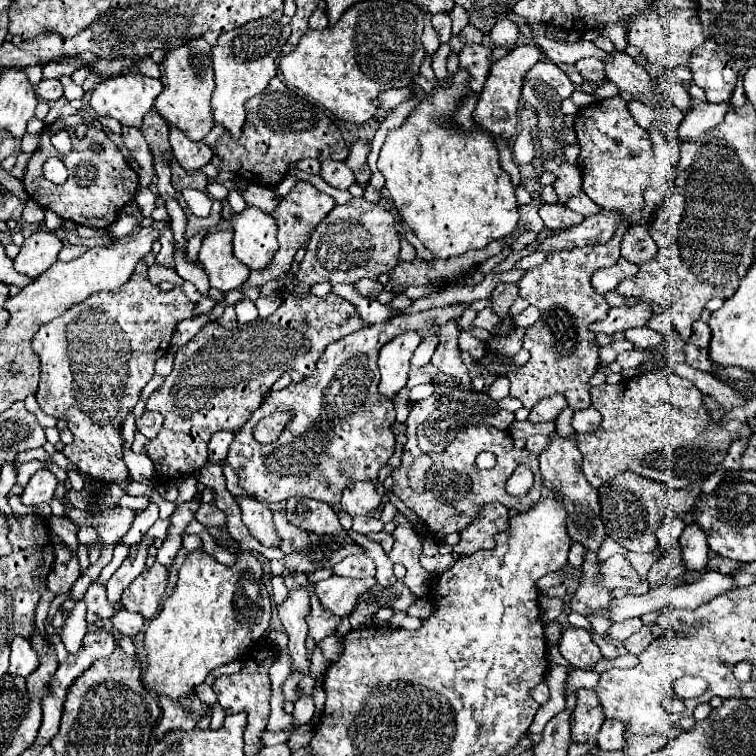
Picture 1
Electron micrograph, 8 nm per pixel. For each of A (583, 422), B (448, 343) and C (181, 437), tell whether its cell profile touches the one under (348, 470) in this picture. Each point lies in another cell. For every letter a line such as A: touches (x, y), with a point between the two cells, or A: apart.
A: apart
B: touches (446, 323)
C: touches (329, 344)

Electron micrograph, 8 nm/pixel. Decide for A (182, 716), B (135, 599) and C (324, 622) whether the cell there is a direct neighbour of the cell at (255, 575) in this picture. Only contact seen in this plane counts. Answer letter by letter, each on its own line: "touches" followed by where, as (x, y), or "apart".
A: touches (172, 698)
B: touches (159, 608)
C: apart

